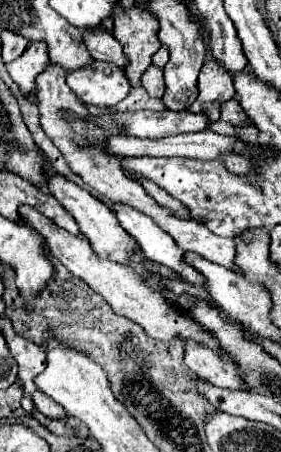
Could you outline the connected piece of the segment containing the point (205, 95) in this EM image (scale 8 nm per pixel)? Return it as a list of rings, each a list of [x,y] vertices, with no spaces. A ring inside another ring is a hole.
[[[213,59],[205,61],[199,73],[199,97],[189,107],[195,113],[207,113],[215,123],[219,121],[219,105],[235,95],[231,75]]]

